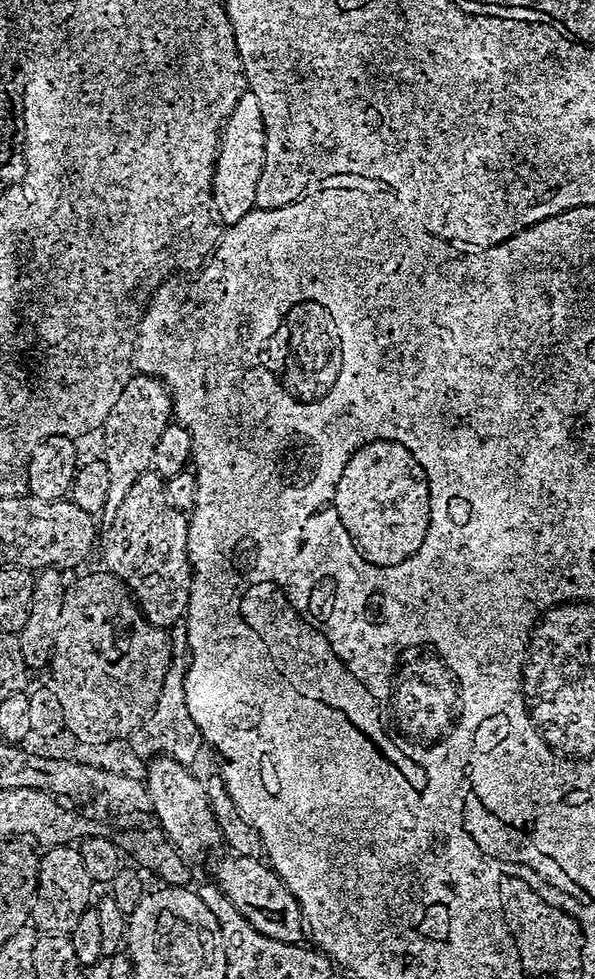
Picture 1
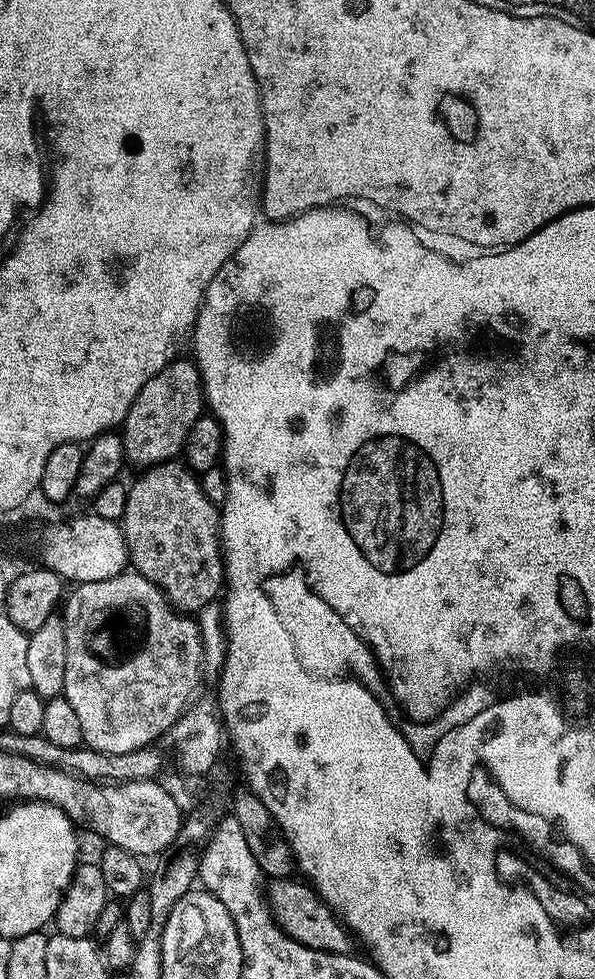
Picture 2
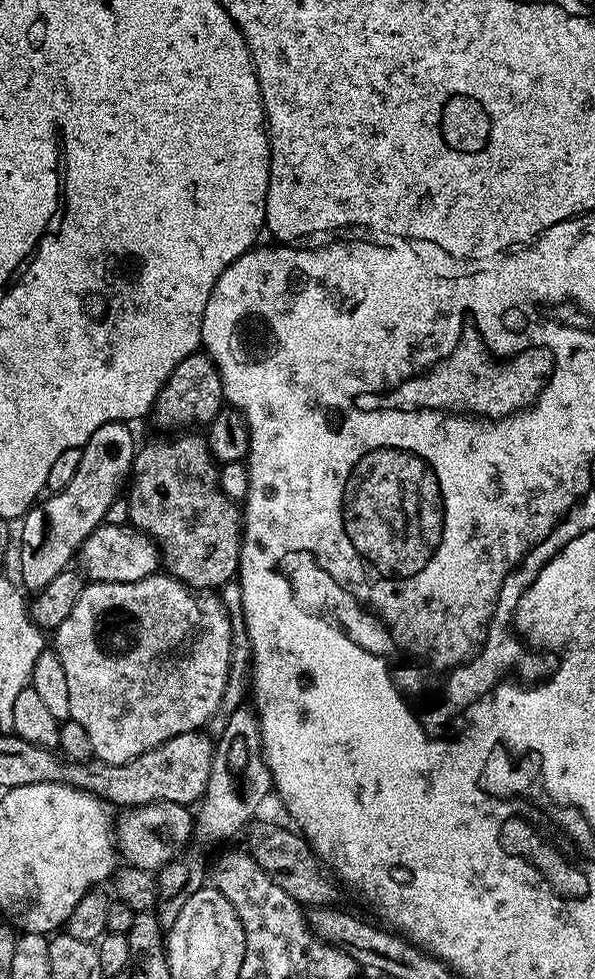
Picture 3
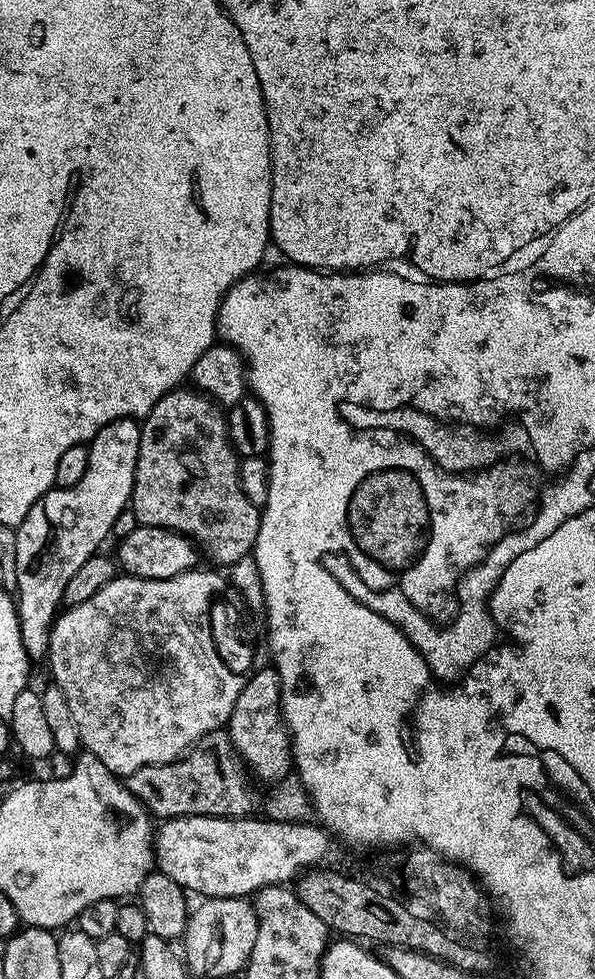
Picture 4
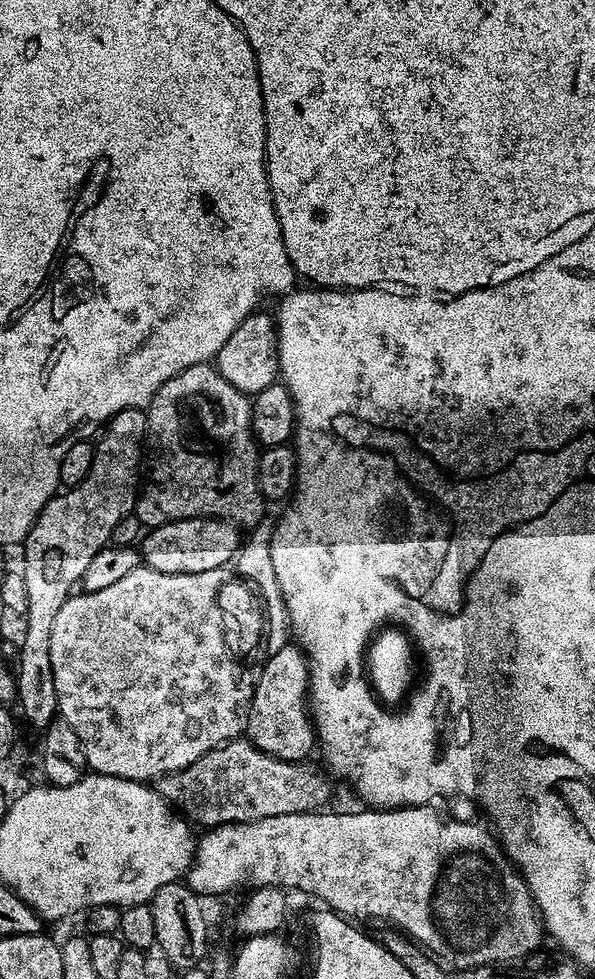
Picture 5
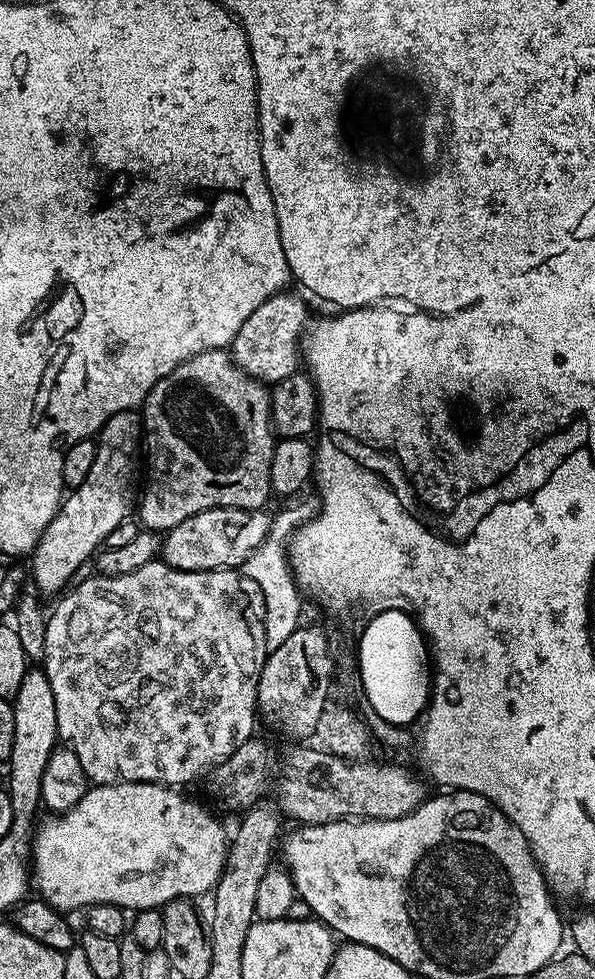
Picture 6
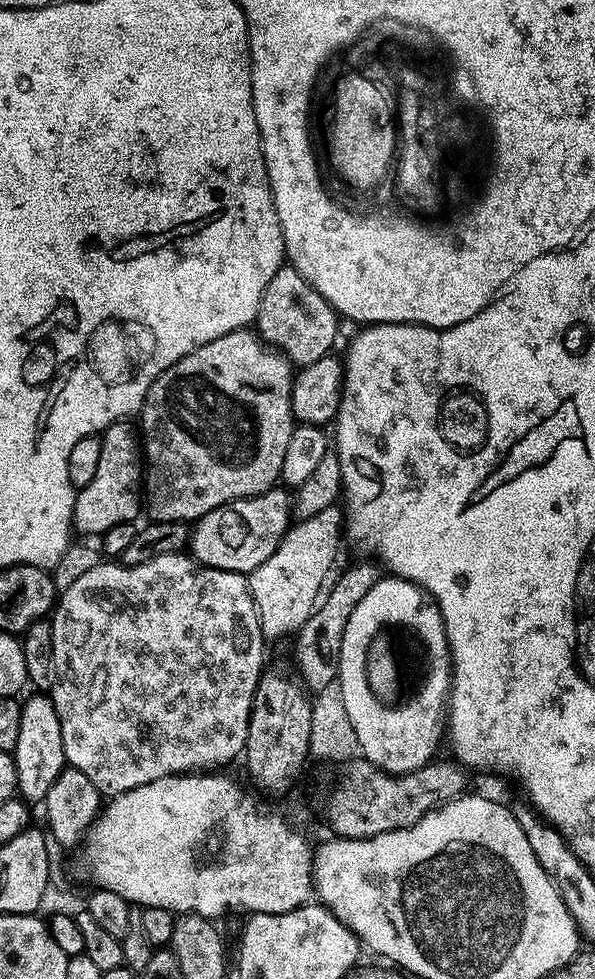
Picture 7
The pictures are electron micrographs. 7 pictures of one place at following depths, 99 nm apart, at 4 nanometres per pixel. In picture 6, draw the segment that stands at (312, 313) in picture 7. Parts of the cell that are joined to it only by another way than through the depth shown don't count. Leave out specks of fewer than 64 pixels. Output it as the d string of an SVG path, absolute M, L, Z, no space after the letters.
M292 290L276 292L242 322L242 330L238 330L230 345L232 359L246 374L274 386L301 367L302 341L309 323L310 315L302 297L295 296Z

